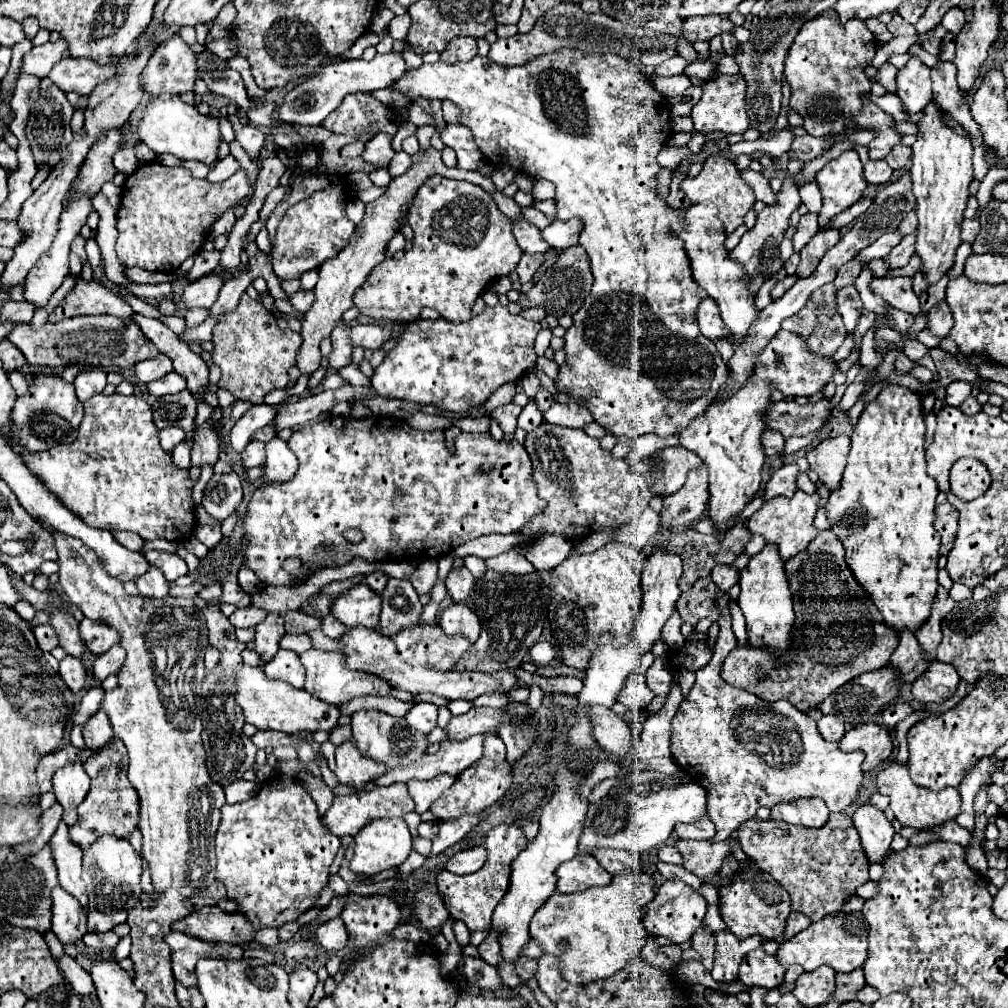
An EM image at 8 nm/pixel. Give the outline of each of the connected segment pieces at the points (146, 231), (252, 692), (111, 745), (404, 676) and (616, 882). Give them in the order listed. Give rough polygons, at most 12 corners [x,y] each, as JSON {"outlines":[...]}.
{"outlines":[[[142,164],[122,186],[122,266],[176,272],[202,250],[210,212],[250,194]],[[260,666],[234,674],[258,730],[332,730],[340,712]],[[114,738],[86,760],[92,786],[68,828],[86,850],[104,834],[128,840],[140,798]],[[350,628],[346,664],[394,688],[474,700],[518,682],[504,672],[440,672],[406,664],[376,630]],[[646,872],[552,894],[530,936],[568,982],[640,956]]]}

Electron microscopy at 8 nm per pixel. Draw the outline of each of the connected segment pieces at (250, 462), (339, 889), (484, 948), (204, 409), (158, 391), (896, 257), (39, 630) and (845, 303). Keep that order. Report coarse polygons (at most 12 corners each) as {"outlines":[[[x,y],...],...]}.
{"outlines":[[[252,440],[242,462],[246,468],[264,466],[264,442]],[[338,874],[330,876],[328,886],[336,896],[344,896],[350,886]],[[494,932],[478,946],[478,954],[488,964],[498,964],[498,936]],[[194,396],[197,415],[194,432],[210,418],[214,408]],[[170,372],[160,380],[148,382],[154,396],[176,394],[186,388],[186,378]],[[916,230],[884,258],[888,268],[906,266],[914,254]],[[50,624],[34,626],[34,636],[44,652],[58,646],[58,632]],[[856,286],[838,290],[836,312],[852,334],[864,308]]]}

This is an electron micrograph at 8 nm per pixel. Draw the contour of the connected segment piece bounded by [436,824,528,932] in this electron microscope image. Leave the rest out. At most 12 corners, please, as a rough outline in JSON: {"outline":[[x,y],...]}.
{"outline":[[518,824],[492,826],[482,870],[438,874],[452,918],[490,930],[506,894],[510,862],[528,840]]}

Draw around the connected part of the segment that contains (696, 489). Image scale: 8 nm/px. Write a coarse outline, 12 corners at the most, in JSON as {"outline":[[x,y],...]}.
{"outline":[[706,466],[662,500],[660,526],[692,526],[708,508]]}

